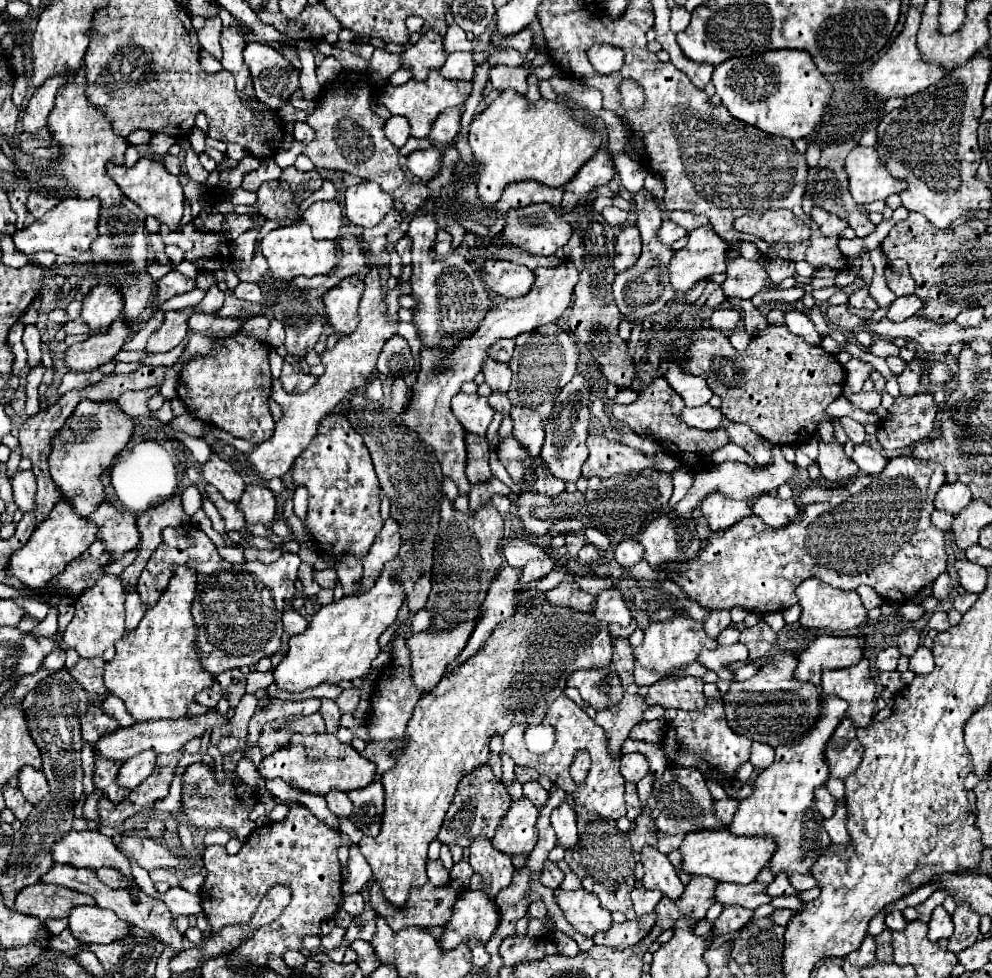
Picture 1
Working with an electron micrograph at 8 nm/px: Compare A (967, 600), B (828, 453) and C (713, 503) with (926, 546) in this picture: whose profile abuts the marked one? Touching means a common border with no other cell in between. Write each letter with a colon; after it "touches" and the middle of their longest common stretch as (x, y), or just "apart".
A: apart
B: touches (841, 483)
C: touches (733, 524)

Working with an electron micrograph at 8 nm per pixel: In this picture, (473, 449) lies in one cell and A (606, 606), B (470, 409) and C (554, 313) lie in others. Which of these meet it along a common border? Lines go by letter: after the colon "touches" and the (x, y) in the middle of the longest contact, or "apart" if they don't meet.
A: apart
B: touches (474, 434)
C: touches (465, 459)

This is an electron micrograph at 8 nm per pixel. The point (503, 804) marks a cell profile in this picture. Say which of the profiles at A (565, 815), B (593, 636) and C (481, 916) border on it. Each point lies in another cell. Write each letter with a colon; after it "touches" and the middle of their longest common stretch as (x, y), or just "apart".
A: apart
B: touches (454, 794)
C: apart

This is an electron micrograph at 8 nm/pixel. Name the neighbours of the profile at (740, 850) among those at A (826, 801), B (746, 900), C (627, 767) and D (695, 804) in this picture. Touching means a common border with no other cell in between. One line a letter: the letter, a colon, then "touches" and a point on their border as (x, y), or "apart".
A: apart
B: touches (737, 883)
C: apart
D: touches (703, 830)

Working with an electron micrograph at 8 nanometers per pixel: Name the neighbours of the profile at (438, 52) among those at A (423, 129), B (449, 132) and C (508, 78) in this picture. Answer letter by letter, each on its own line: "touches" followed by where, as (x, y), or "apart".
A: touches (427, 75)
B: apart
C: apart

